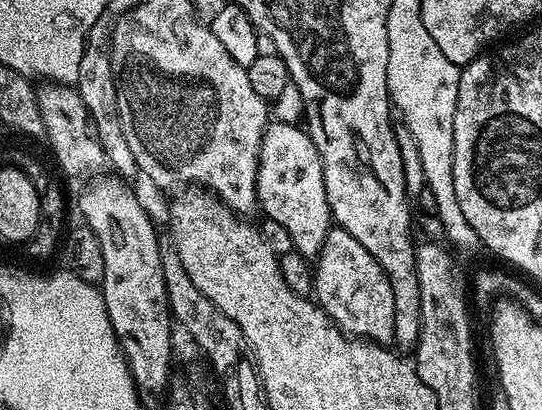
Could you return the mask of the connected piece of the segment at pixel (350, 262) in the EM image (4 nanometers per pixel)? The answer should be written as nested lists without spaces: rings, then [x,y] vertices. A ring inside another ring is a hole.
[[[337,226],[328,230],[313,270],[313,299],[319,308],[330,315],[337,328],[348,336],[383,346],[393,341],[396,302],[392,298],[388,274],[384,274],[380,262],[376,262],[376,258],[372,258],[372,254],[368,254],[368,250],[364,250],[364,246],[360,246],[360,242],[348,234],[348,230]]]

